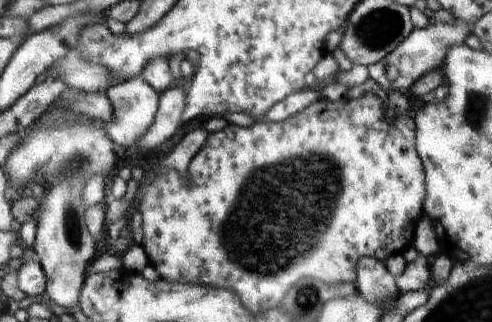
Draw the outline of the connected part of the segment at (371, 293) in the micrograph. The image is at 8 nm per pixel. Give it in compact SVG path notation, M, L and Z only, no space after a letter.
M362 257L356 267L355 287L366 301L384 301L400 293L395 277L378 259Z

